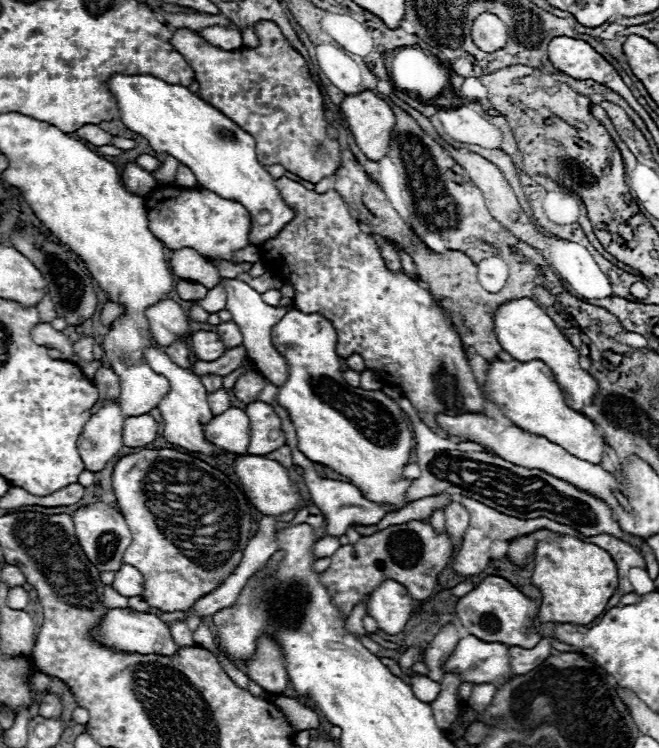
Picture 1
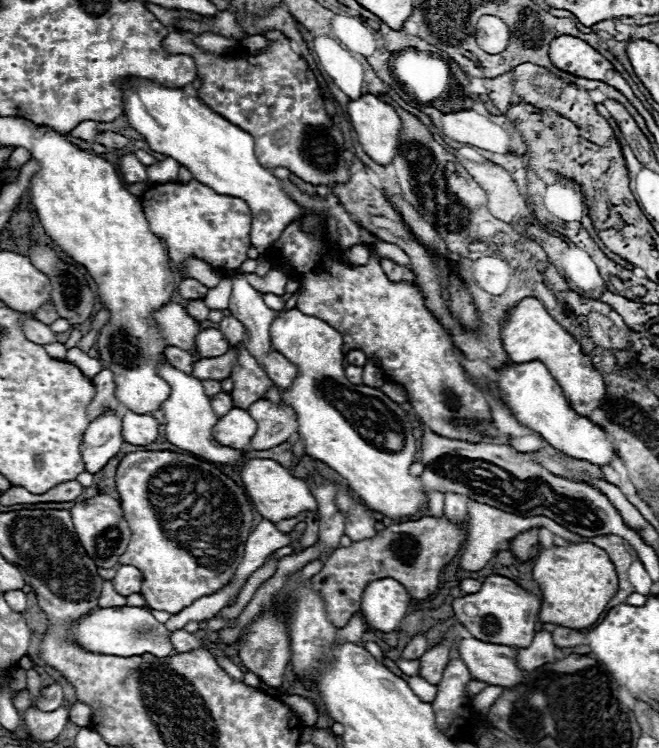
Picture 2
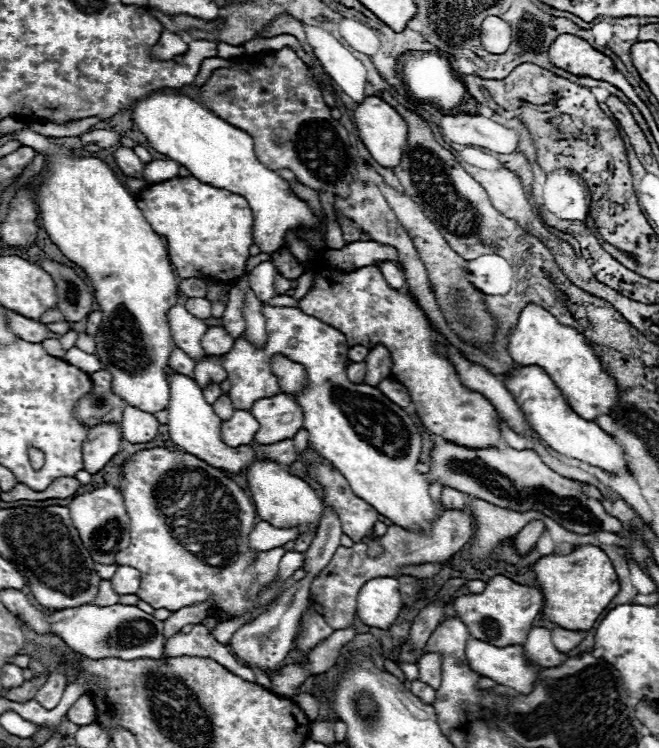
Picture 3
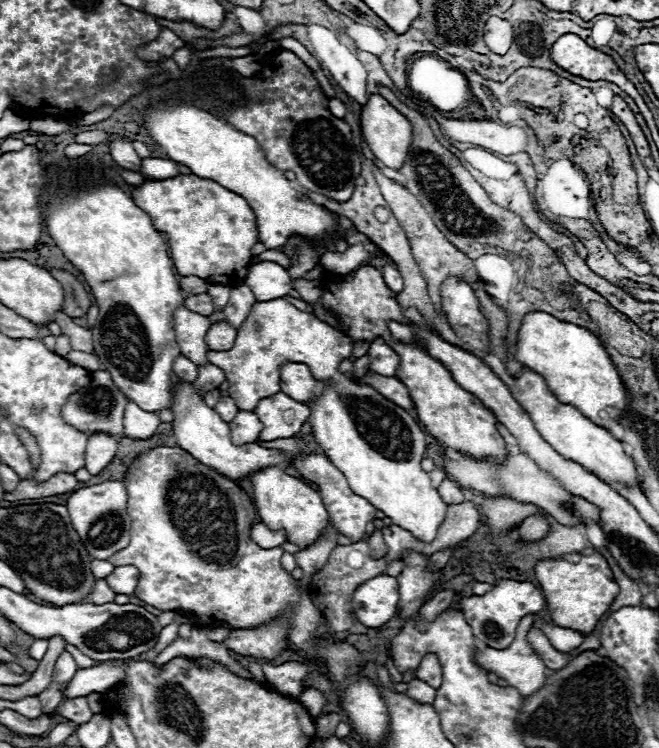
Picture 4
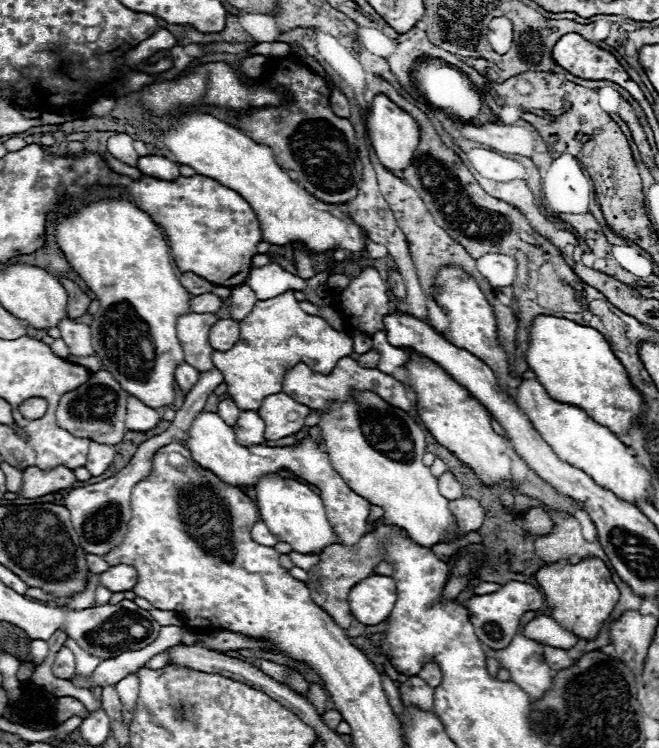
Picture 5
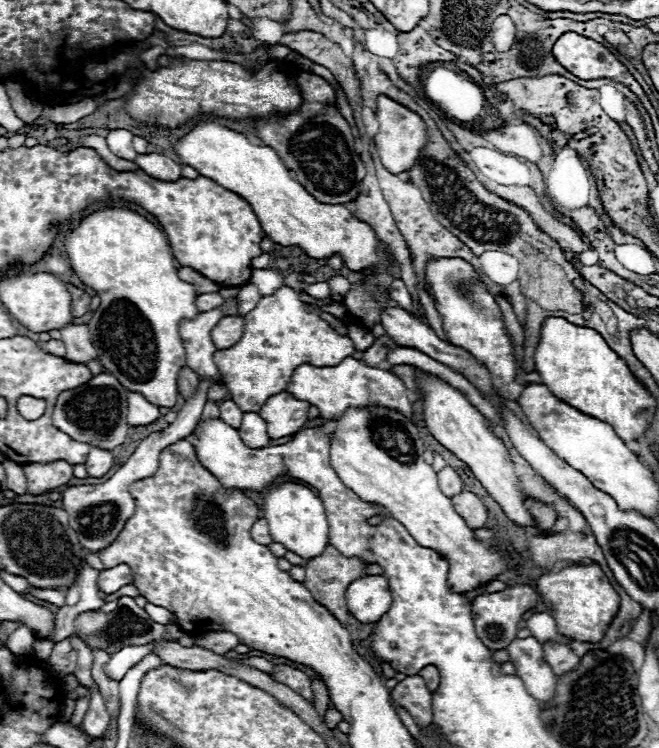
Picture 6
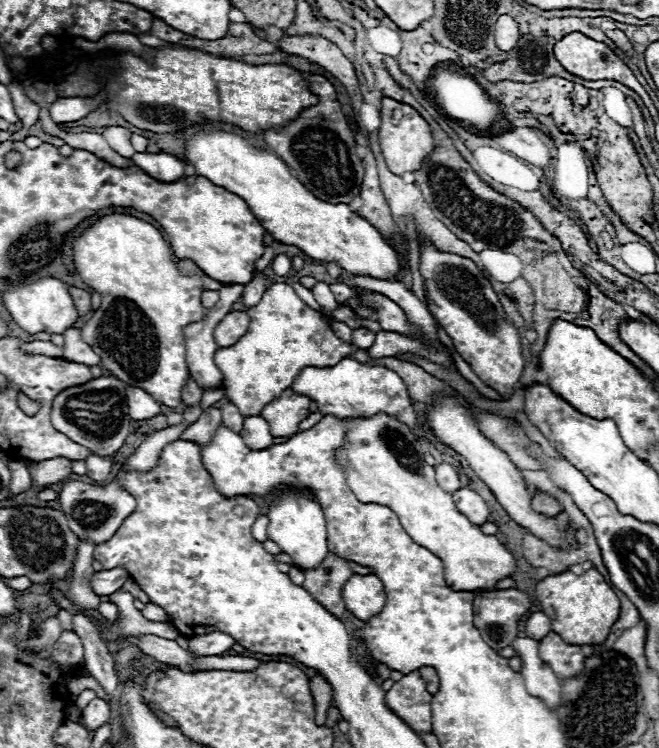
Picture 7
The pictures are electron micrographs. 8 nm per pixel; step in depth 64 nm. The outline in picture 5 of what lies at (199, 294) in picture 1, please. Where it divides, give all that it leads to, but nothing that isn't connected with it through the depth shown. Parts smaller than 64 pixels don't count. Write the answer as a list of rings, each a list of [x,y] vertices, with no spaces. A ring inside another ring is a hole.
[[[192,272],[182,274],[182,276],[180,276],[180,282],[182,282],[182,286],[184,286],[184,288],[186,288],[186,290],[188,290],[192,296],[212,292],[212,288],[214,288],[214,284],[212,284],[212,282],[204,280],[204,278],[200,278],[200,276],[192,274]]]

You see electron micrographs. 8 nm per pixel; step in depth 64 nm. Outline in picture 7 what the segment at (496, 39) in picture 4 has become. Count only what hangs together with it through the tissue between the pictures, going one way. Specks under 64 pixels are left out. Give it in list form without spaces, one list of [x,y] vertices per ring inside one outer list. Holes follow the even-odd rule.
[[[500,16],[498,22],[494,24],[494,38],[496,38],[496,46],[504,52],[512,50],[520,38],[520,32],[518,32],[518,24],[508,16]]]

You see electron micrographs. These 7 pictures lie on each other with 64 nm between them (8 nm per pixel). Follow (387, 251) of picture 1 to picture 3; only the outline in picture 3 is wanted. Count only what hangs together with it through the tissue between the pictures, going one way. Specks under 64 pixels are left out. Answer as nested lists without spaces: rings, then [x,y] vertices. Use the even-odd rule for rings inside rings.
[[[382,262],[382,274],[386,278],[386,282],[392,286],[392,288],[402,288],[406,284],[406,278],[404,278],[404,270],[394,264],[394,262]]]

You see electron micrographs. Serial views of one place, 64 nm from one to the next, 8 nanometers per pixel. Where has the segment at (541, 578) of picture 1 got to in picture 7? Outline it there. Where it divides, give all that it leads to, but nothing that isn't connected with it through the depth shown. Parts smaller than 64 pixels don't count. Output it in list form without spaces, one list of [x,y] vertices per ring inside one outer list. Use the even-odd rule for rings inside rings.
[[[590,568],[584,574],[566,570],[546,576],[536,584],[536,598],[542,606],[542,612],[550,616],[552,630],[568,644],[602,644],[620,614],[618,596],[596,568]]]

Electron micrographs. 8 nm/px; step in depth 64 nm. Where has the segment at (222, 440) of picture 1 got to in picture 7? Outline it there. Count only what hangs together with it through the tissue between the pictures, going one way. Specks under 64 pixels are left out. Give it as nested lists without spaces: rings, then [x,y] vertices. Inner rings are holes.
[[[246,416],[240,436],[244,438],[244,442],[252,450],[264,450],[264,448],[272,446],[272,440],[274,440],[272,434],[270,434],[268,422],[264,418],[260,418],[260,416]]]

